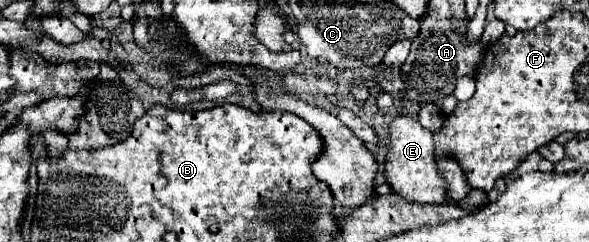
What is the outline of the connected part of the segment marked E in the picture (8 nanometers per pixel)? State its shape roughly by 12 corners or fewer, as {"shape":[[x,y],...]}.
{"shape":[[388,124],[386,184],[408,202],[442,204],[432,132]]}

